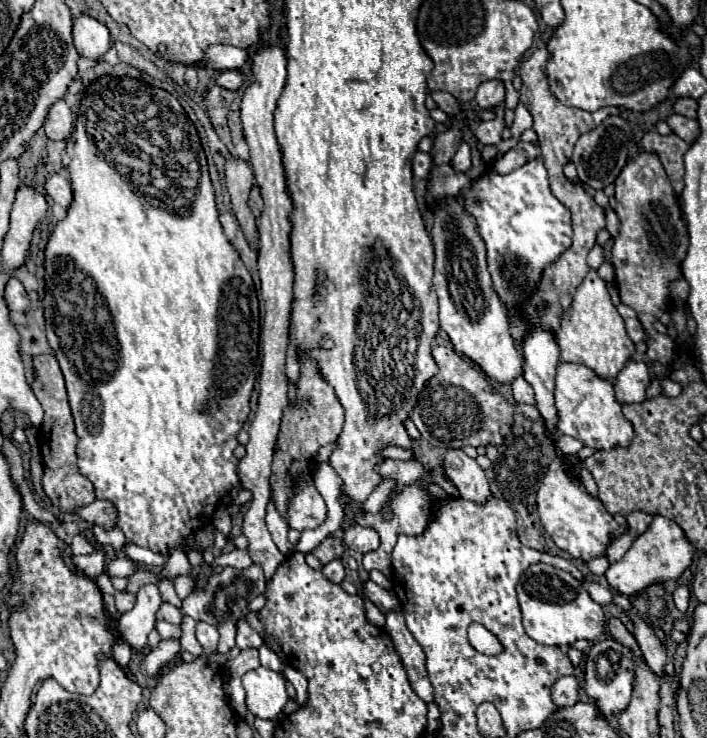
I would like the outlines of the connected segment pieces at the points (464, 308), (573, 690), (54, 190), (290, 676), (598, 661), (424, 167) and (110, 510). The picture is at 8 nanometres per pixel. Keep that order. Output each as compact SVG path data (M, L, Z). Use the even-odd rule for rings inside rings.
M461 198L443 200L435 208L431 236L435 246L433 286L439 296L441 328L449 334L455 352L473 360L489 376L489 380L511 384L523 374L521 352L515 348L507 312L501 308L501 302L493 292L485 262L485 246L477 236L473 216L463 210Z
M561 676L551 688L551 698L553 698L555 706L559 706L559 708L575 706L579 700L575 676Z
M51 172L45 182L43 182L43 188L45 192L53 198L53 207L51 208L52 215L57 220L63 220L67 213L67 206L71 204L73 200L73 194L71 194L71 188L69 188L69 180L65 178L62 172Z
M287 666L283 674L294 686L296 690L297 703L299 706L302 706L305 704L305 700L307 700L308 682L305 680L305 676L303 676L303 674L301 674L299 671L295 670L295 668L291 668L291 666Z
M595 640L585 660L585 694L595 704L601 718L609 720L613 714L621 714L631 698L633 690L633 658L629 648L615 640Z
M417 152L411 164L413 164L413 174L415 174L417 178L423 178L423 180L429 176L429 170L431 170L431 166L433 166L431 156L429 156L429 154L423 154L423 152Z
M95 500L95 502L79 508L77 514L81 518L85 518L87 522L101 526L103 530L111 530L113 526L117 526L117 520L119 520L117 512L109 500Z

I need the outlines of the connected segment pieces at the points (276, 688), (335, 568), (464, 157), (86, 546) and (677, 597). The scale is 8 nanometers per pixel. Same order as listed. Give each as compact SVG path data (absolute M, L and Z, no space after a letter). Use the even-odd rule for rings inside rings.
M257 668L243 676L243 688L247 694L247 708L251 714L273 720L287 702L285 678L269 668Z
M331 560L331 562L327 562L327 564L323 566L323 574L325 574L331 582L341 584L343 578L345 578L345 570L343 570L341 560Z
M463 142L453 158L453 166L459 170L459 172L465 172L469 166L471 166L471 152L469 152L469 146L467 142Z
M77 534L73 538L73 542L71 542L71 552L73 552L73 556L77 556L77 554L91 554L91 552L95 552L95 546L85 536Z
M679 586L675 592L673 592L673 600L675 600L675 606L681 614L687 614L687 606L689 606L690 591L687 586Z

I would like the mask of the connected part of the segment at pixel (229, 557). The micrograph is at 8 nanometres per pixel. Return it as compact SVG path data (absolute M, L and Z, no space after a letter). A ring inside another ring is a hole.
M235 548L235 550L231 550L229 554L222 554L217 557L213 561L213 566L221 566L231 568L237 568L237 570L243 570L243 568L249 568L253 562L251 562L251 558L249 558L249 554L245 552L245 550L239 550L239 548Z

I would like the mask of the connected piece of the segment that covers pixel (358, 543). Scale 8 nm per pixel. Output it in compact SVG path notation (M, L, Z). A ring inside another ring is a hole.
M351 526L351 528L343 530L343 532L345 532L345 536L343 536L345 544L347 544L351 550L359 552L359 554L367 554L367 552L371 552L371 550L377 550L379 544L381 544L381 542L379 542L379 536L377 536L377 532L373 532L373 528Z

